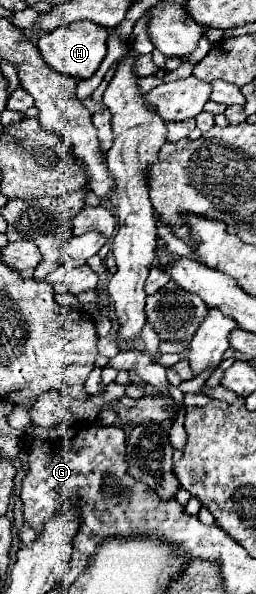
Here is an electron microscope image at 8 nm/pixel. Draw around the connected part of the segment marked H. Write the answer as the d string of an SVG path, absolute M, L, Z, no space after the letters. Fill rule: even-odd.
M79 20L79 22L69 22L61 28L55 28L53 32L47 32L45 36L41 36L37 48L41 52L41 58L45 60L45 64L49 64L51 68L59 70L61 74L73 76L77 80L87 80L95 74L95 70L99 68L99 64L103 62L105 54L107 54L107 36L109 30L89 22L89 20Z

